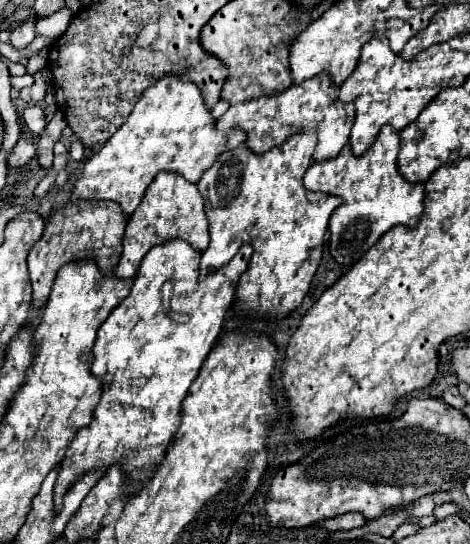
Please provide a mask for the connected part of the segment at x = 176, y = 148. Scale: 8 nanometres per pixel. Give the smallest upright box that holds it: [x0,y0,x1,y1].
[71,73,245,215]

